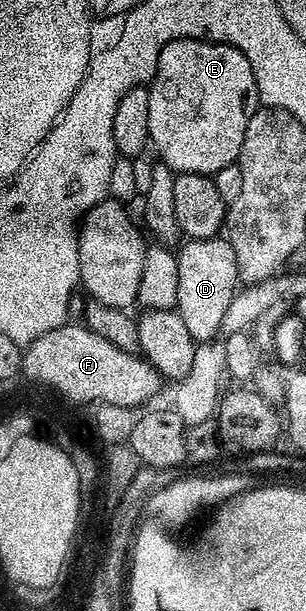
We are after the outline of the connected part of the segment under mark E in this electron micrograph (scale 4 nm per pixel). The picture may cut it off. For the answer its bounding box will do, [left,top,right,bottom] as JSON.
[147,40,261,174]

